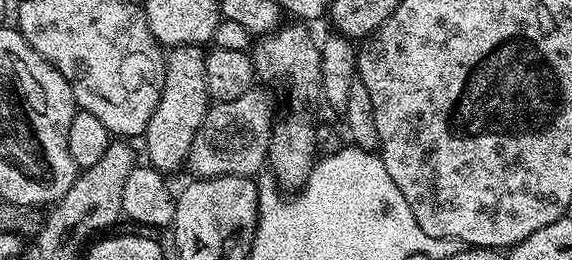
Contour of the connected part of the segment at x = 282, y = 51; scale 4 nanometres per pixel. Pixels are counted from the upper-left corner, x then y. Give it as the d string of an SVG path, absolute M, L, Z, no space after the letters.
M302 22L283 23L269 36L263 36L253 45L252 59L259 81L267 80L270 84L283 84L290 91L290 104L302 108L320 92L321 54L319 45L310 37L310 32Z

